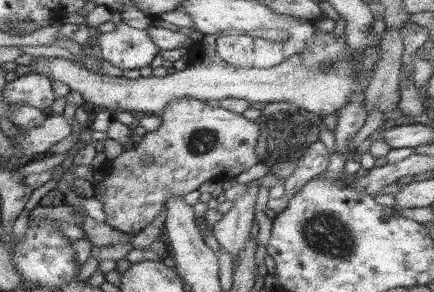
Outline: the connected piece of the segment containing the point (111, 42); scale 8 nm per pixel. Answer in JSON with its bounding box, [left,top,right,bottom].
[98,20,160,70]

